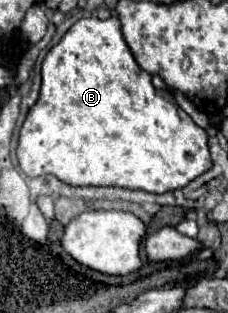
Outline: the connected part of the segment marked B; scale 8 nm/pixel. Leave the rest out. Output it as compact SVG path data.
M96 16L90 18L80 18L66 34L64 38L46 54L44 62L42 62L42 88L40 88L40 98L36 102L36 106L28 112L22 128L20 128L20 142L16 148L16 156L18 156L18 164L20 170L30 176L30 178L38 178L44 174L52 174L56 176L60 182L70 184L70 186L120 186L120 188L128 188L128 190L144 190L144 192L152 192L152 194L164 194L164 192L172 192L178 188L184 188L188 182L192 182L194 178L198 178L200 174L204 174L206 170L210 170L212 160L210 160L210 150L208 150L208 136L206 132L196 126L186 114L180 118L178 114L178 106L166 98L162 98L156 88L152 86L152 76L146 74L134 60L124 36L122 36L122 26L118 18L108 18L108 20L100 20Z

